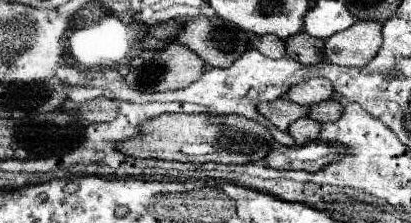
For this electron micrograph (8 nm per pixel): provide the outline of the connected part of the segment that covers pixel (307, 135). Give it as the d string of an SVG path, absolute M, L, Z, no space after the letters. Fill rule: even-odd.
M309 117L297 119L297 121L291 123L289 129L287 129L287 133L295 139L295 145L305 145L305 143L317 141L319 131L321 131L321 123L315 121L315 119L309 119Z

